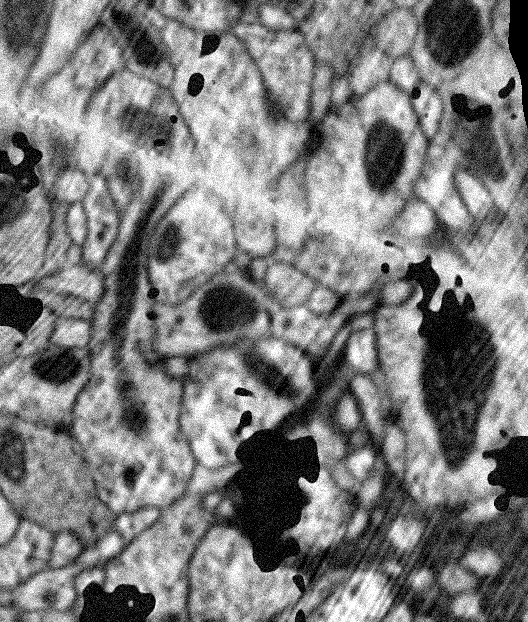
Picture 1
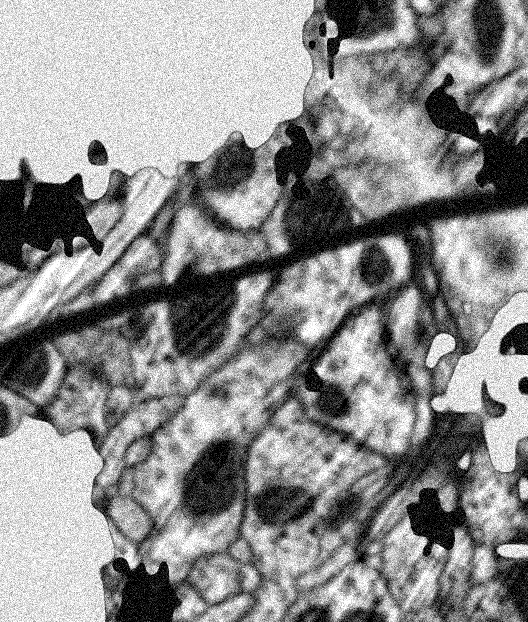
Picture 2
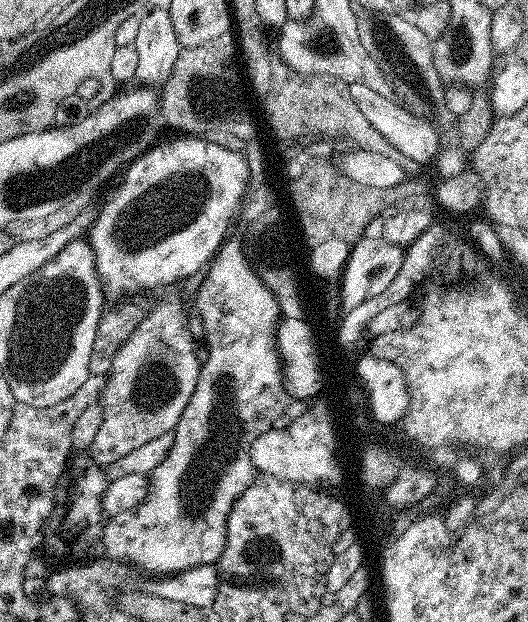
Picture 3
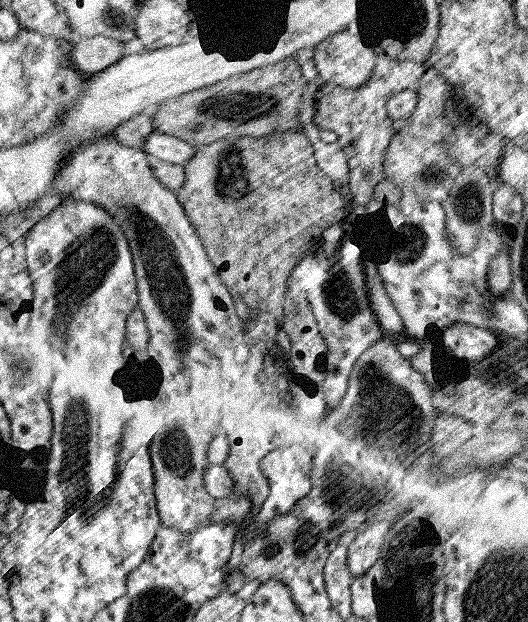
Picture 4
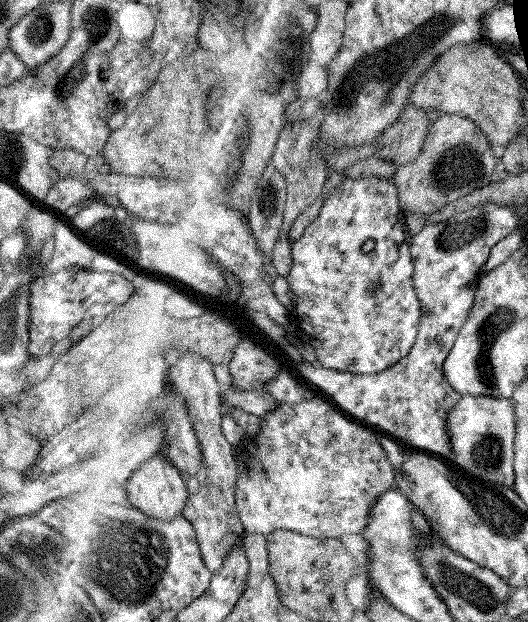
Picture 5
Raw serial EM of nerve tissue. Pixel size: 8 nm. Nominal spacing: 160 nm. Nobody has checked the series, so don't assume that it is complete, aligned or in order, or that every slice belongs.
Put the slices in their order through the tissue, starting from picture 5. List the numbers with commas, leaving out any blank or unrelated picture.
5, 4, 3, 2, 1

